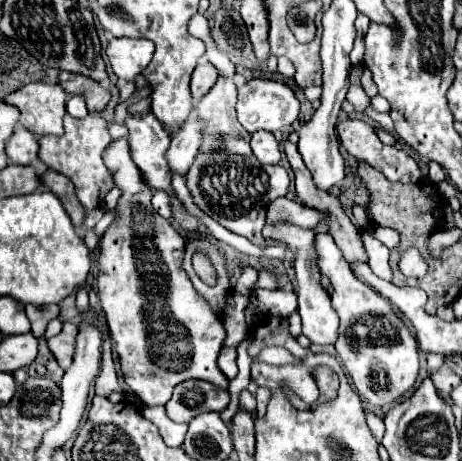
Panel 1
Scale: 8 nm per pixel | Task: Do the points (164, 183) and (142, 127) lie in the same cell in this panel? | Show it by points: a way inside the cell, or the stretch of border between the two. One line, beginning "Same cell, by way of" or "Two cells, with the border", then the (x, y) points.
Same cell, by way of (151, 170)

